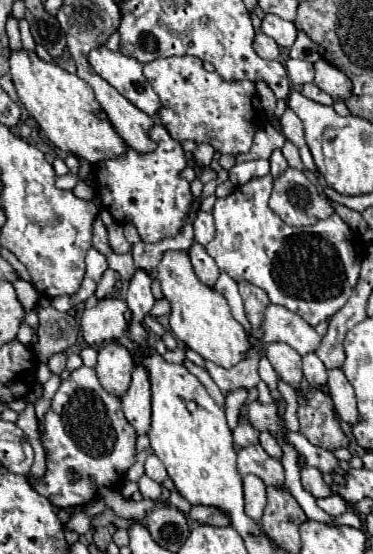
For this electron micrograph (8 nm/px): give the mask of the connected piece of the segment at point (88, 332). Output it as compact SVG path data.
M104 297L96 307L84 309L80 317L84 341L88 345L96 345L120 339L128 327L124 313L126 301L118 297Z

